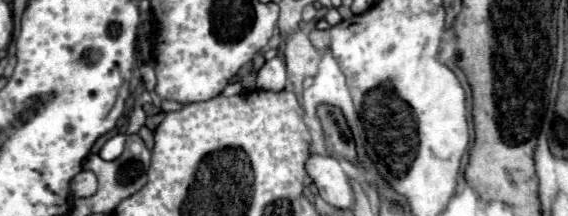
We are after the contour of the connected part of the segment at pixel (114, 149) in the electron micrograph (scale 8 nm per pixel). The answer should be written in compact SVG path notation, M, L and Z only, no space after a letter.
M117 134L117 136L113 136L111 140L105 142L105 146L101 148L99 156L101 156L103 160L115 160L115 158L121 156L123 146L125 146L125 134Z

